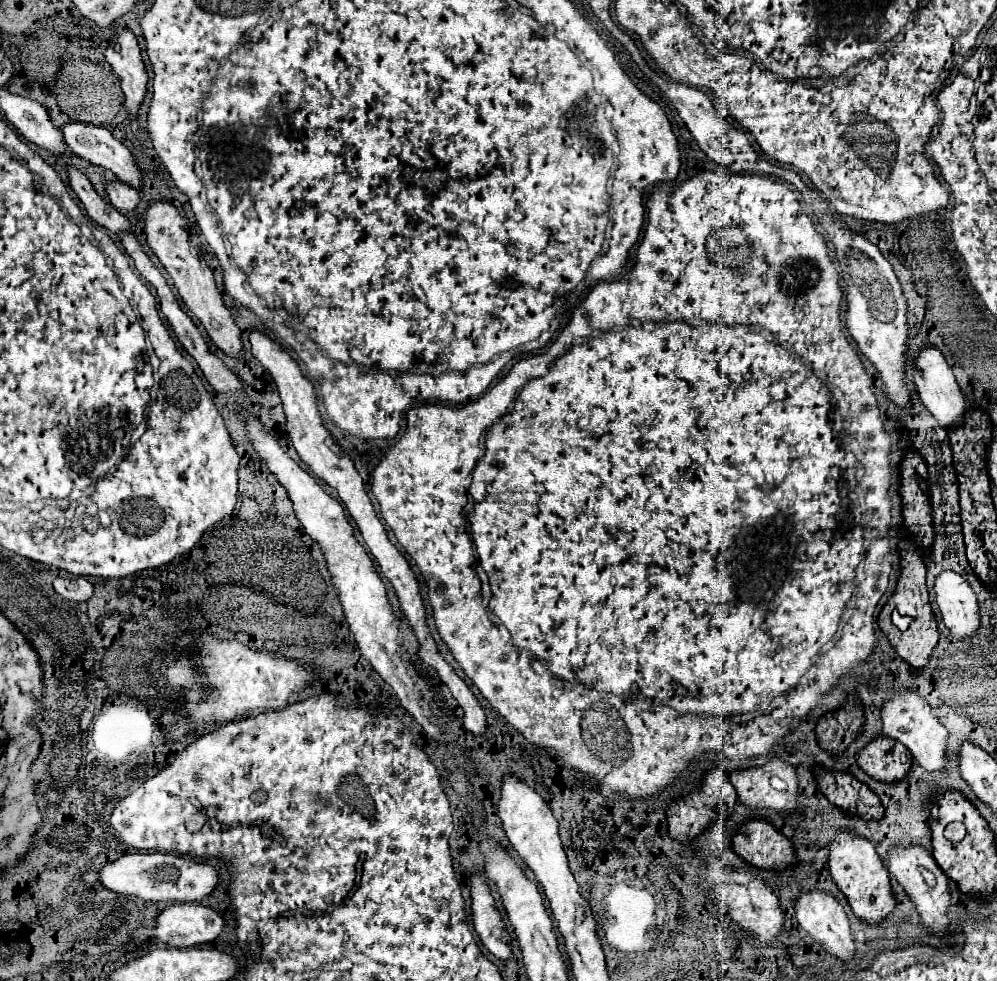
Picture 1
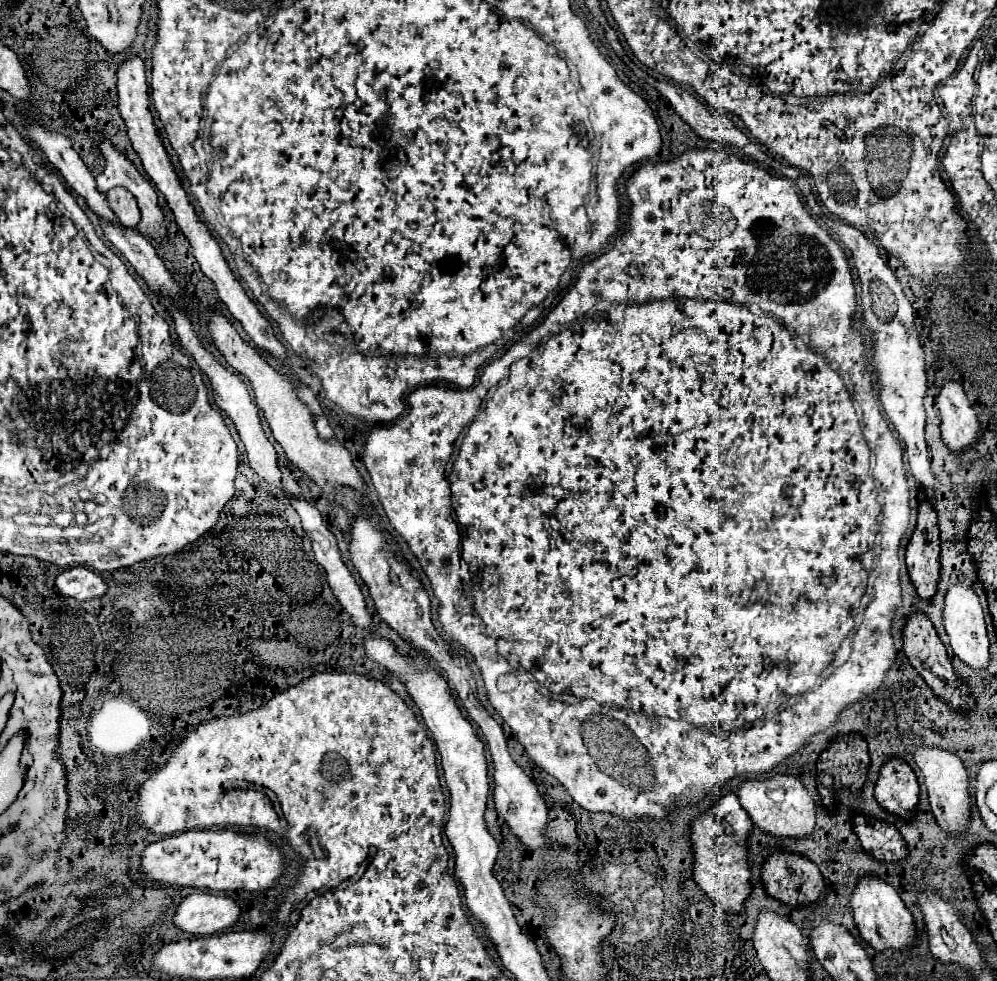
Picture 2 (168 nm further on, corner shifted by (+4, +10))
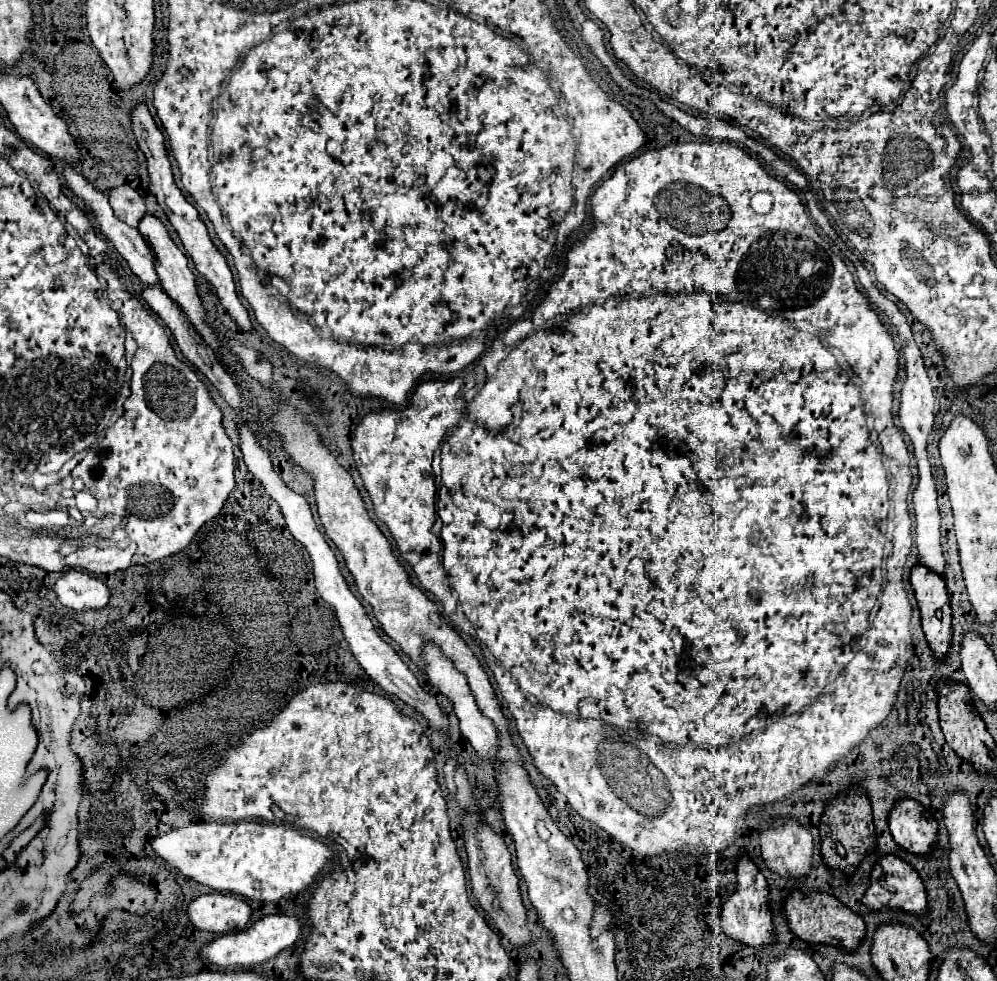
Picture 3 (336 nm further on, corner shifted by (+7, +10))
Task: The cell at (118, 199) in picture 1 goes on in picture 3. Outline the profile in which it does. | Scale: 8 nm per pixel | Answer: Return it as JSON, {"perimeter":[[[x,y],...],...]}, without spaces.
{"perimeter":[[[121,185],[117,189],[111,189],[109,191],[109,205],[113,207],[115,217],[131,227],[137,227],[141,217],[145,215],[143,197],[129,185]]]}

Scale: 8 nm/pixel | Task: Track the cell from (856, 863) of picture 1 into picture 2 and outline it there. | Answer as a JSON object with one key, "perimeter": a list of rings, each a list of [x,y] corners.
{"perimeter":[[[872,873],[858,875],[854,891],[850,895],[850,907],[852,907],[854,921],[860,929],[862,939],[866,939],[874,949],[884,951],[884,949],[890,949],[890,947],[902,949],[902,947],[912,945],[912,941],[916,937],[912,915],[906,909],[906,905],[902,903],[896,889],[890,883],[886,883],[882,877],[872,875]]]}

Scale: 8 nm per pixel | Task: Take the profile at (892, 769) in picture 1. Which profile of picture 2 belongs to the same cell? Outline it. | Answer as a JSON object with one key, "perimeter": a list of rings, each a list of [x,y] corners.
{"perimeter":[[[890,757],[878,771],[874,795],[890,813],[910,817],[918,805],[918,781],[914,769],[904,759]]]}

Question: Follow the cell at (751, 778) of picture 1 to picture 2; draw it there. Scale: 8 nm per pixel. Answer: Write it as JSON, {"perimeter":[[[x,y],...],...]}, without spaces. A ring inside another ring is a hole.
{"perimeter":[[[778,773],[772,775],[768,779],[744,779],[738,785],[736,791],[740,805],[746,809],[746,813],[750,815],[750,819],[754,821],[754,825],[758,825],[762,831],[772,833],[772,835],[782,835],[782,837],[802,837],[812,833],[814,829],[814,817],[816,817],[816,803],[814,799],[808,795],[808,791],[804,789],[804,785],[800,783],[800,779],[796,775],[788,775],[788,773]],[[770,787],[782,787],[786,789],[786,797],[780,803],[774,803],[768,795],[766,789]]]}

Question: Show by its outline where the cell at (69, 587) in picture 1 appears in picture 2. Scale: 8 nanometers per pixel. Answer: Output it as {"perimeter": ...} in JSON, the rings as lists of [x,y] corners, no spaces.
{"perimeter":[[[88,567],[64,569],[56,577],[56,587],[62,595],[74,597],[78,601],[88,601],[106,593],[106,583],[102,581],[102,577]]]}

